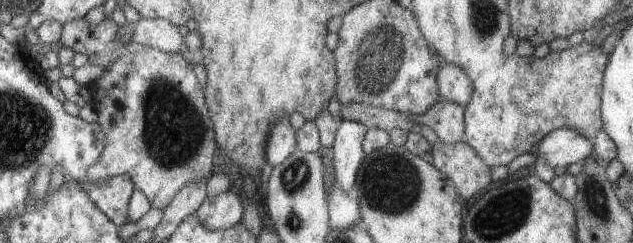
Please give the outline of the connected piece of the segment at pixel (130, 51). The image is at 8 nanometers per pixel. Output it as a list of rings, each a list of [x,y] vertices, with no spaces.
[[[110,18],[104,19],[95,25],[88,24],[86,20],[82,19],[70,20],[70,22],[66,22],[66,24],[61,25],[61,37],[59,41],[62,43],[62,47],[70,48],[74,54],[78,53],[85,55],[88,65],[104,68],[104,72],[102,72],[102,74],[96,78],[94,84],[90,86],[92,91],[91,98],[93,101],[90,103],[90,106],[96,112],[96,124],[100,126],[102,130],[104,148],[102,148],[102,152],[100,152],[98,160],[96,160],[92,166],[88,166],[88,170],[86,170],[86,180],[88,180],[88,182],[92,182],[92,184],[104,184],[104,180],[108,180],[108,178],[118,176],[119,174],[126,174],[126,176],[129,176],[130,180],[133,182],[134,188],[140,190],[140,192],[148,198],[148,202],[152,208],[163,209],[168,202],[172,200],[174,194],[180,191],[180,188],[182,188],[184,184],[194,182],[194,180],[200,180],[200,178],[204,178],[206,174],[210,174],[212,170],[212,158],[214,158],[214,148],[217,146],[212,128],[212,121],[210,120],[207,111],[203,88],[198,86],[195,71],[181,54],[166,54],[166,52],[156,50],[156,48],[150,48],[149,46],[138,43],[119,43],[115,38],[116,29],[116,23],[114,23]]]

